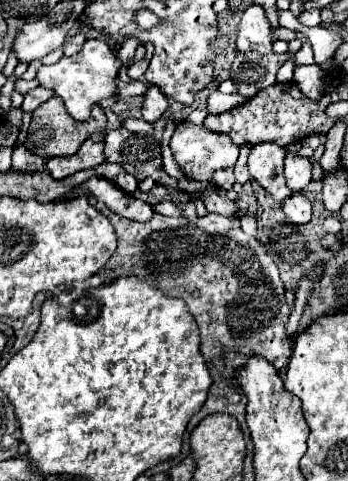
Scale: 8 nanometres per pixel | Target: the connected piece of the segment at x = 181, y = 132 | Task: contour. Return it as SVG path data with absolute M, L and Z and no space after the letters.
M181 123L181 125L177 125L169 147L175 155L179 169L185 173L185 177L191 177L193 181L209 181L215 187L221 187L225 191L229 191L233 187L233 183L235 183L233 165L239 157L239 147L225 133L209 133L209 129L205 129L205 127Z

